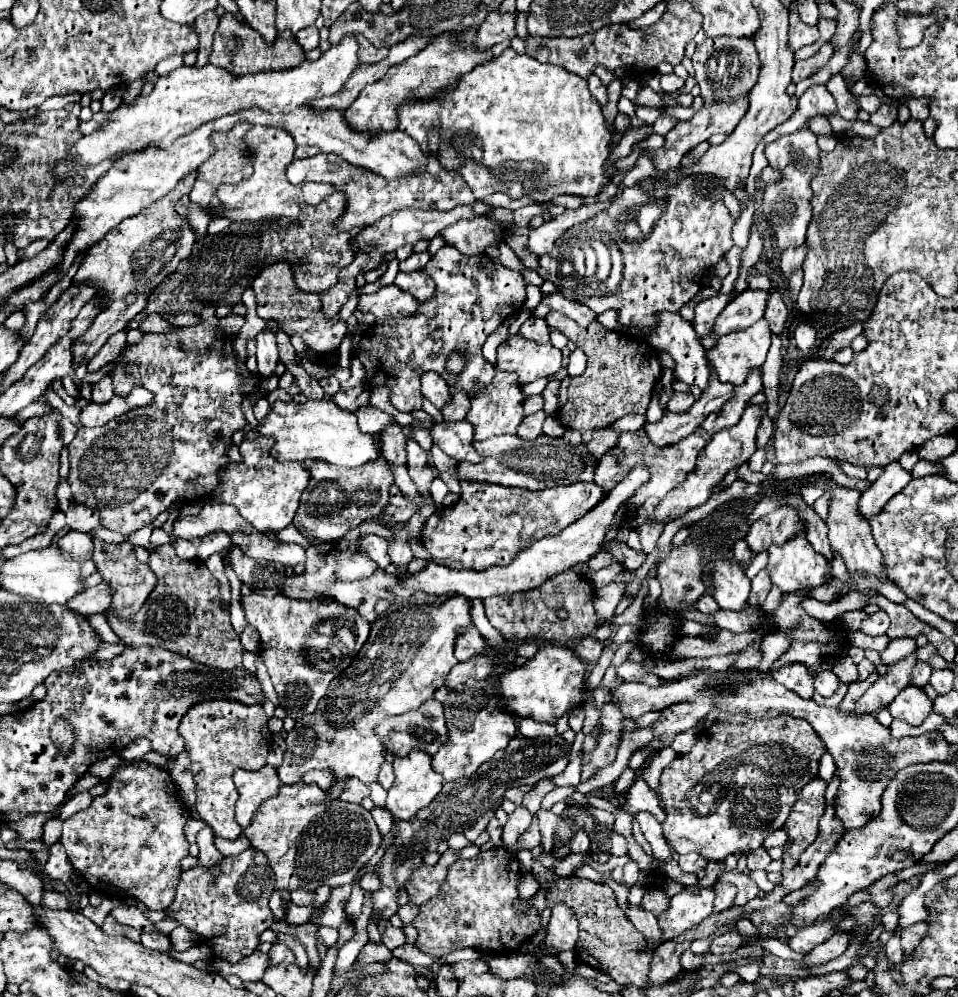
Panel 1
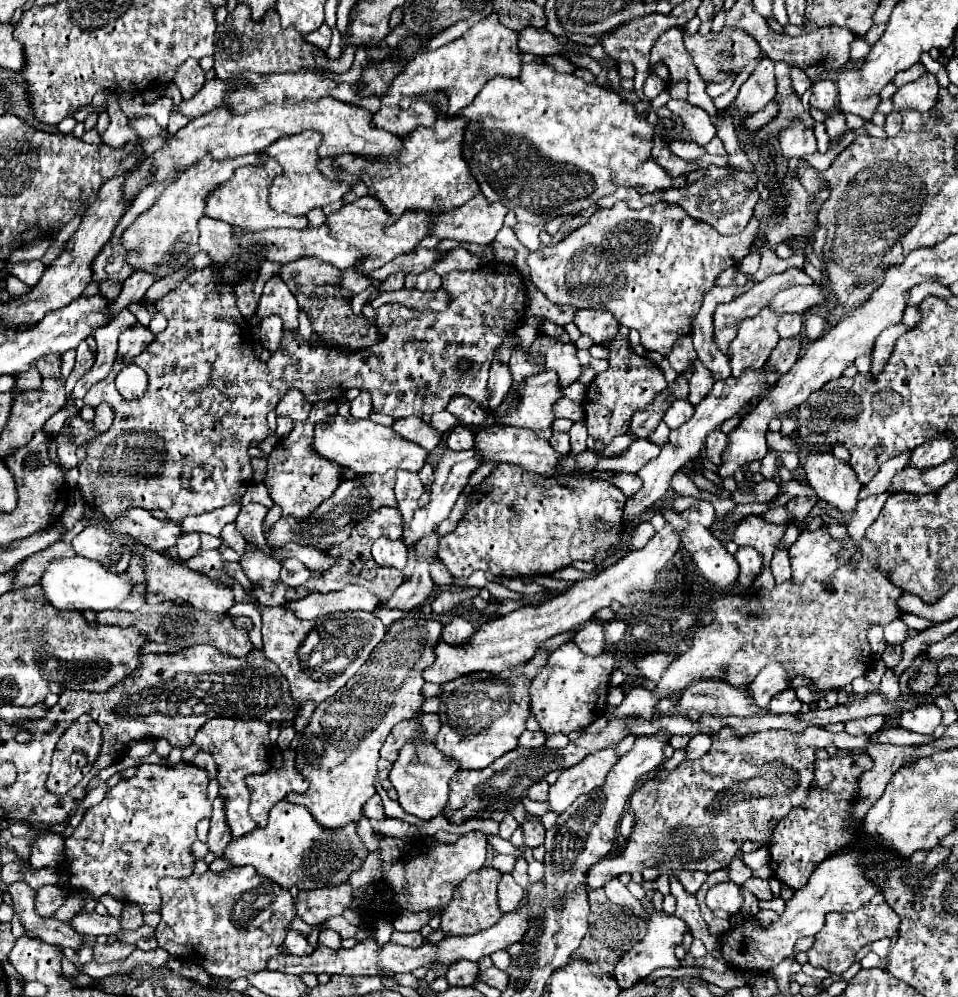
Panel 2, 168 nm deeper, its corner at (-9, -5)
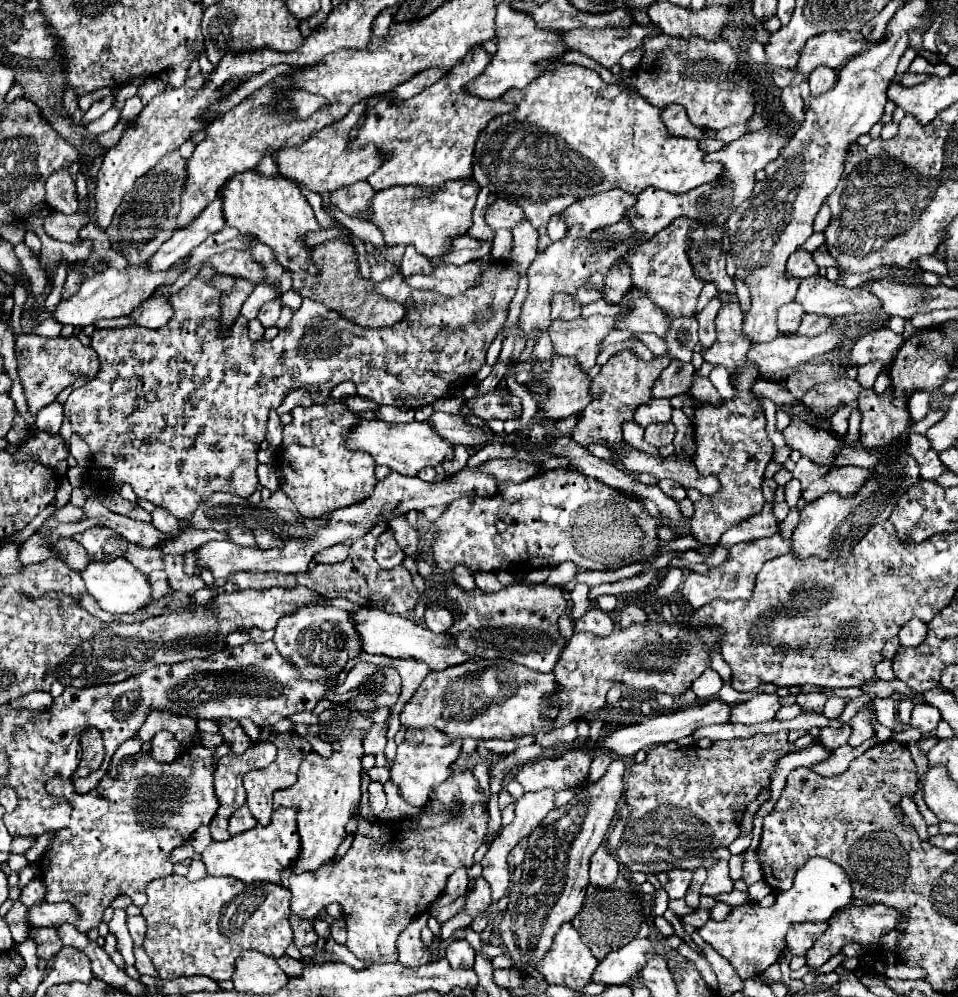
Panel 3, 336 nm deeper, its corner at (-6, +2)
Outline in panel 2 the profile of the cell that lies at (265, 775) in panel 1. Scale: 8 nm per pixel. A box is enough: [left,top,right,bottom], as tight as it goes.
[247,751,309,827]

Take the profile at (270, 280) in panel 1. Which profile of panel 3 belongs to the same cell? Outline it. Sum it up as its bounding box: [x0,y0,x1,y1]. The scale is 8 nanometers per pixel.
[292,240,406,328]

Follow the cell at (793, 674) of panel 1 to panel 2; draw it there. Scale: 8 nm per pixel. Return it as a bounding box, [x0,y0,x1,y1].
[769,689,801,713]

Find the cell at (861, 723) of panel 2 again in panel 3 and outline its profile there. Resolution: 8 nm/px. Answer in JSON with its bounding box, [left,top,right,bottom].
[818,724,850,750]

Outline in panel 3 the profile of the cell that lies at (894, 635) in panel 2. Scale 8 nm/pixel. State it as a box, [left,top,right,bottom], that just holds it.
[898,620,928,648]

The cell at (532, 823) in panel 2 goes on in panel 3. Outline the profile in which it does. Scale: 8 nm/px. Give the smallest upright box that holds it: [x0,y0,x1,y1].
[508,838,528,868]

